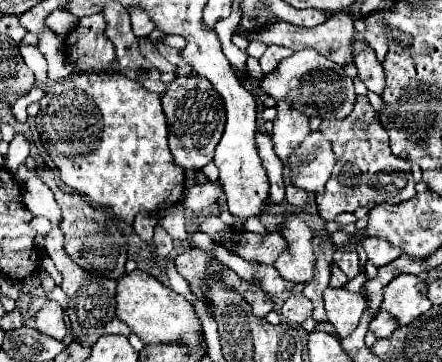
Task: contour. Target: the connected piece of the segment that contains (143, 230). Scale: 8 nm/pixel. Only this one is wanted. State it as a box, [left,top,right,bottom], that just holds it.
[134,214,158,242]

